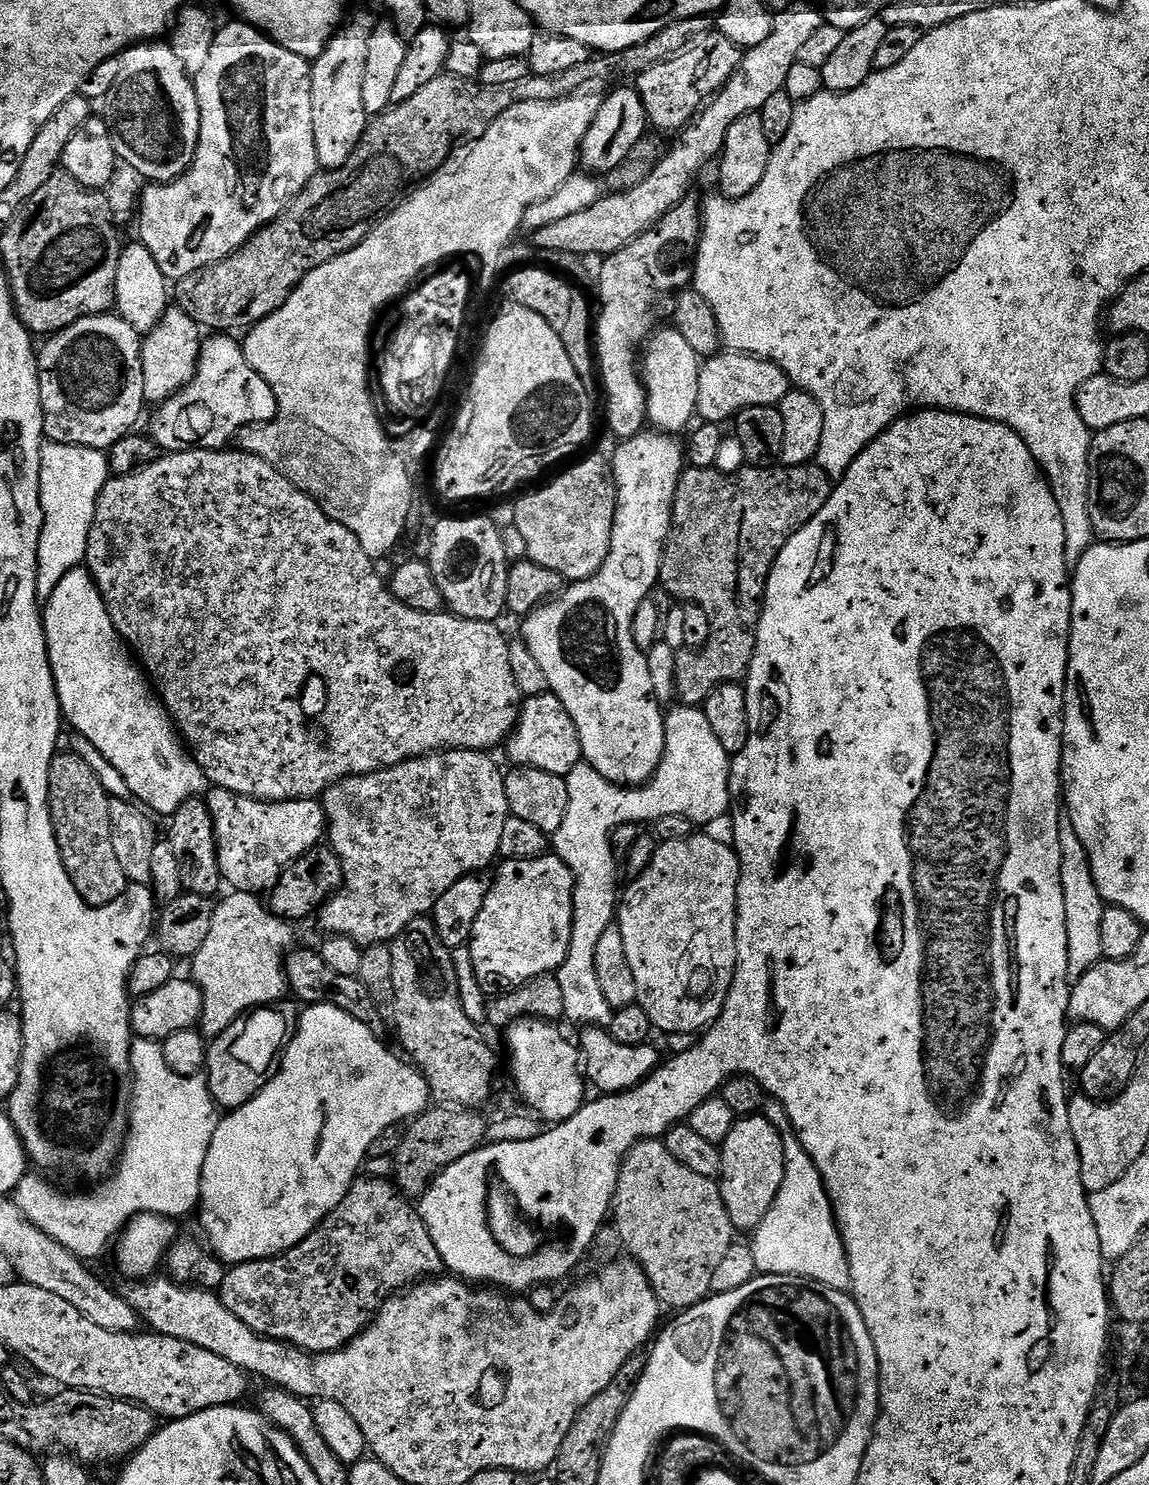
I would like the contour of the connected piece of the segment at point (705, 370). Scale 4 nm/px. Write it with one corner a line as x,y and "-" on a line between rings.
724,350
715,356
707,357
700,365
696,410
701,421
723,425
724,420
731,421
750,406
770,406
771,408
779,406
782,398
786,398
786,394
793,391
793,388
794,385
788,375
773,360
763,360
761,356
748,356
745,352

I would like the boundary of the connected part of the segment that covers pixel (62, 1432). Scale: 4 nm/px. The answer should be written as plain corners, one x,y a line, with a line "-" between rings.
62,1390
58,1393
60,1394
52,1397
51,1400
42,1403
39,1401
28,1407
28,1416
32,1416
32,1420
28,1420
28,1424
32,1424
32,1432
28,1432
28,1436
32,1436
32,1444
28,1444
27,1449
30,1453
41,1454
40,1452
44,1451
47,1453
52,1450
50,1448
55,1441
63,1447
61,1449
65,1453
80,1463
88,1466
108,1464
111,1460
123,1461
139,1452
142,1445
157,1431
157,1417
140,1404
129,1400
116,1400
114,1397
103,1396
97,1392

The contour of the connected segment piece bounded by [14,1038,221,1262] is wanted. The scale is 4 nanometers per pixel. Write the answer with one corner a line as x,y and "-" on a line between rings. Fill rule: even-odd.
136,1038
132,1041
132,1068
134,1071
134,1093
132,1096
132,1114
128,1122
128,1139
124,1142
124,1150
120,1153
120,1158
113,1175
107,1177
103,1181
104,1184
97,1192
92,1192
89,1196
63,1196
60,1192
55,1192
52,1188
47,1188
40,1180
31,1180
25,1178
21,1180
14,1193
14,1199
18,1207
22,1210
22,1214
31,1224
41,1228
47,1236
54,1238
62,1246
66,1246
75,1256
80,1257
85,1262
93,1262
104,1251
113,1247
114,1241
123,1232
126,1225
130,1223
136,1216
145,1216
146,1214
154,1214
155,1216
167,1216
175,1218
175,1216
184,1216
187,1212
195,1213
200,1202
200,1187
204,1181
204,1167
206,1166
206,1154
212,1145
214,1138
214,1130
220,1125
221,1117
216,1116
218,1113
218,1105
216,1099
212,1097
212,1092
208,1088
207,1079
203,1075
183,1076
174,1070
170,1070
170,1066
166,1062
166,1054
164,1053
163,1043
157,1042
152,1038

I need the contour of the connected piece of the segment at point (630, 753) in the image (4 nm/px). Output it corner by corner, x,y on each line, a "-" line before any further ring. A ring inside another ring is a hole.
645,430
615,445
616,453
611,453
610,463
617,487
616,513
606,562
602,562
598,574
569,583
559,596
541,604
522,620
522,642
534,654
538,666
542,666
551,695
557,696
570,718
574,718
583,759
604,779
625,786
648,783
664,758
666,746
666,712
652,691
648,657
634,638
634,618
638,606
653,595
652,587
660,584
660,563
672,530
672,503
686,467
685,445
675,438
667,431

